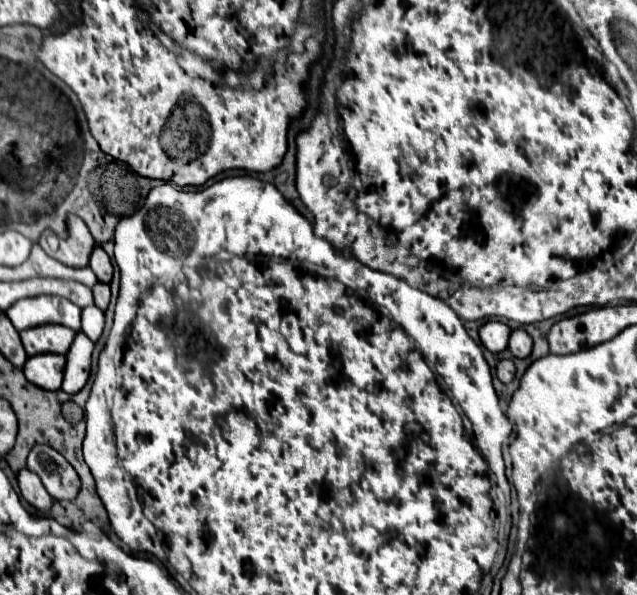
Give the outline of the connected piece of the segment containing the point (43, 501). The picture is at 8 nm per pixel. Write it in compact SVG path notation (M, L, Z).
M23 468L23 470L19 472L17 480L19 480L19 488L21 488L23 498L25 498L31 506L35 506L35 508L41 510L41 512L49 512L49 510L51 510L53 498L51 498L49 492L45 490L45 486L43 486L43 482L41 482L41 478L39 478L37 474L33 474L33 472L29 472L27 468Z

